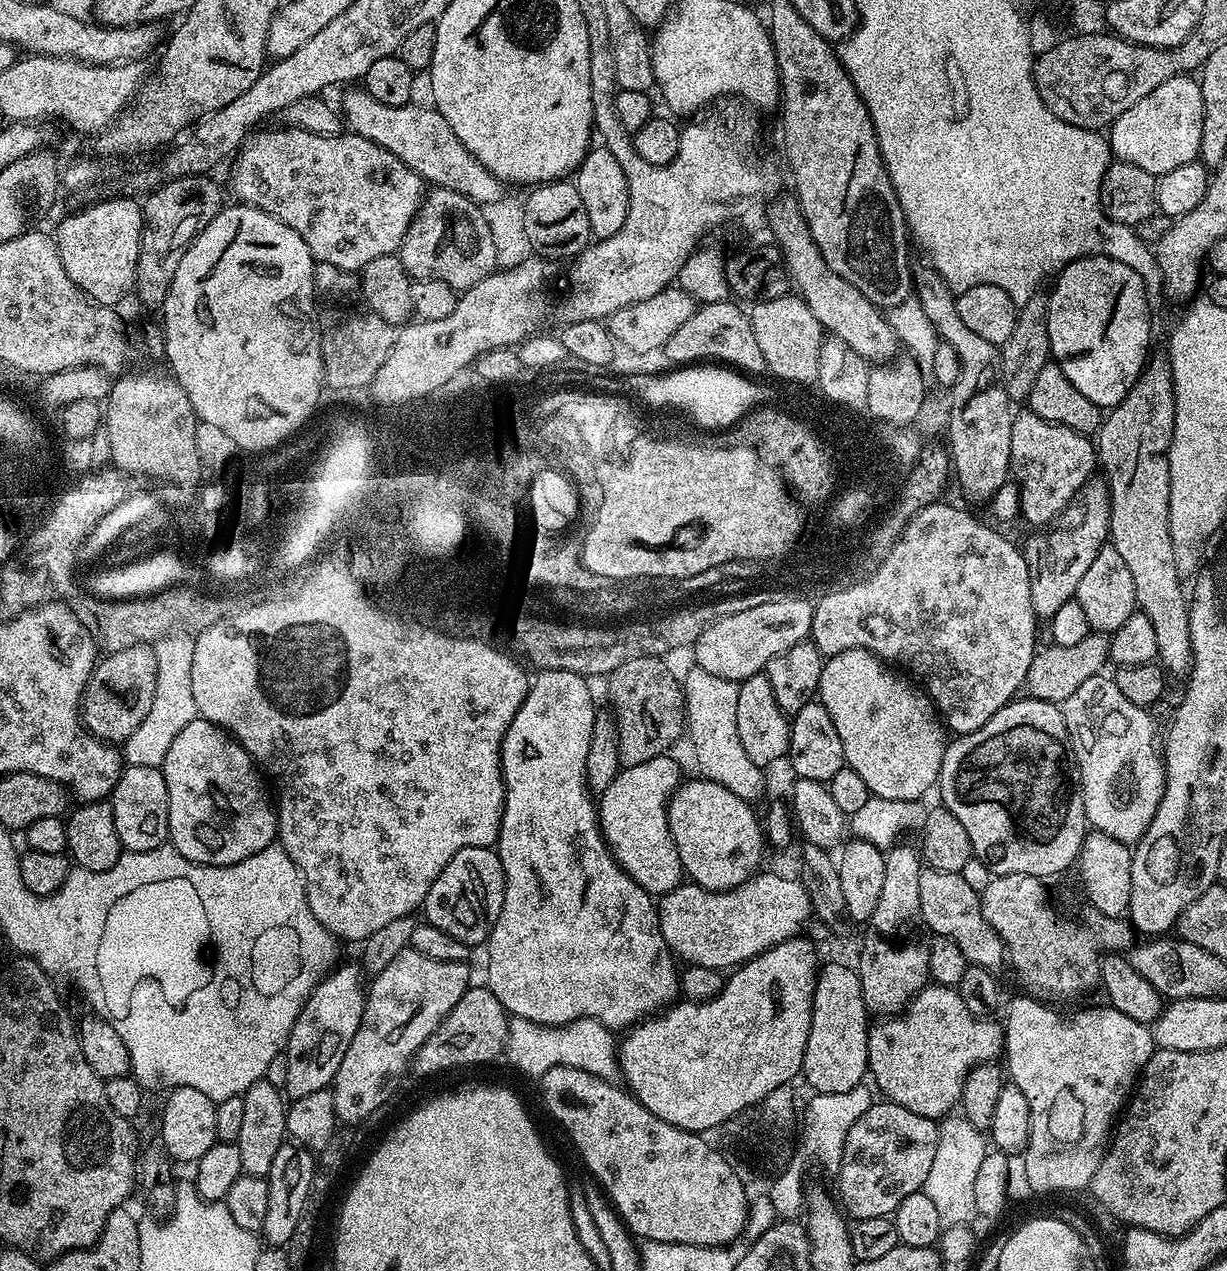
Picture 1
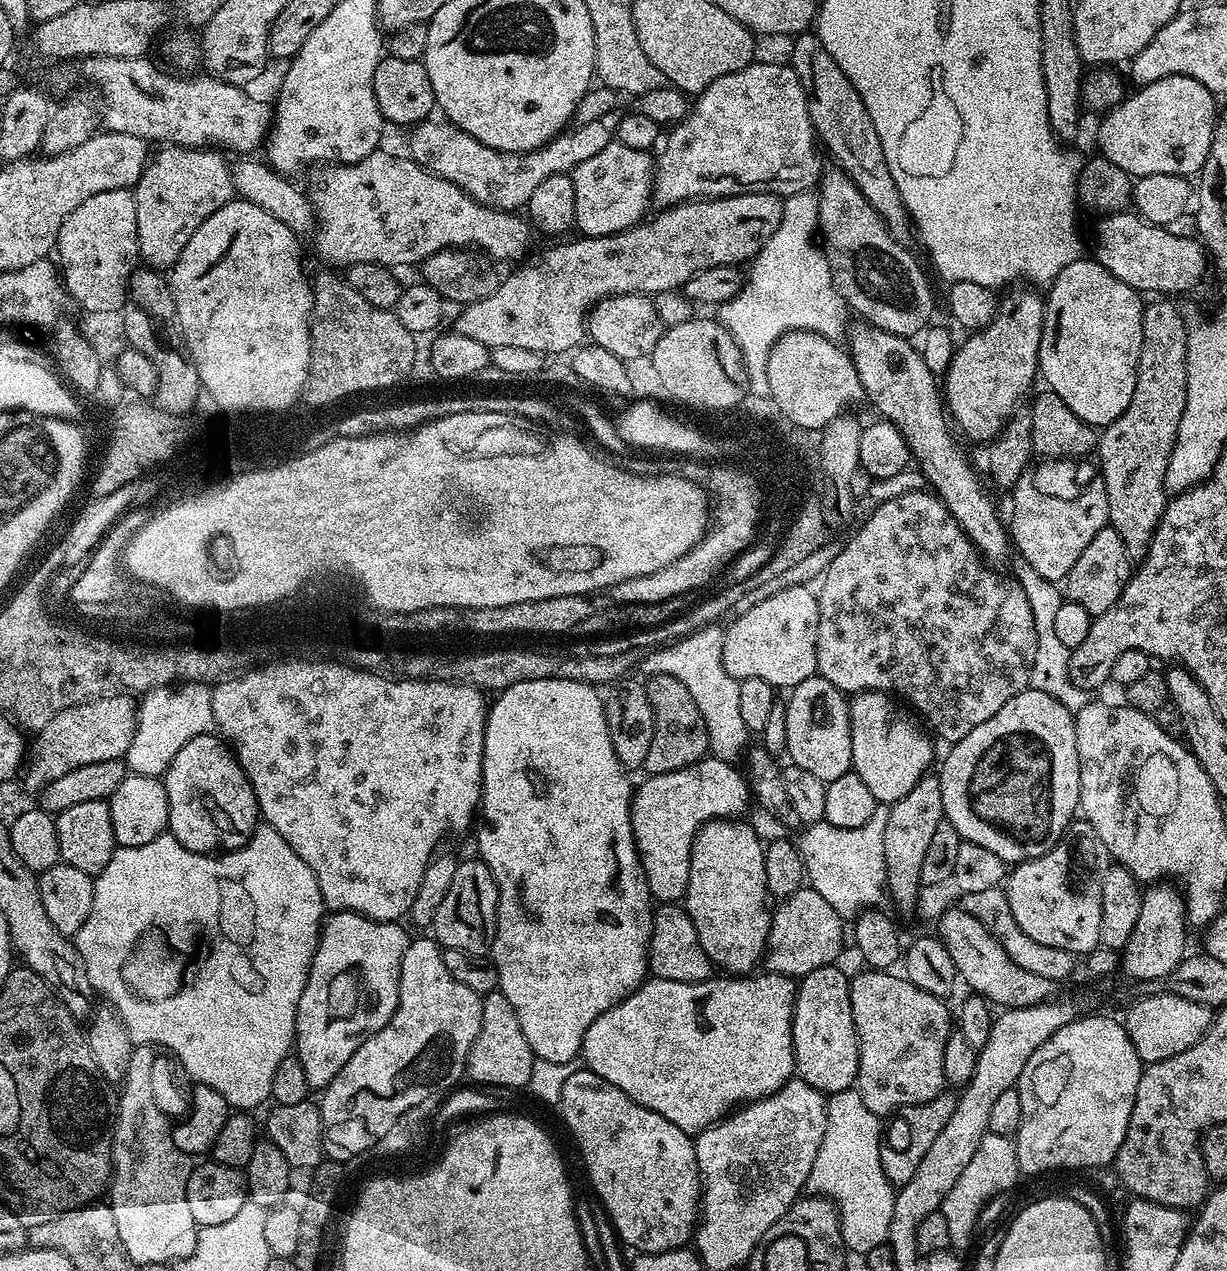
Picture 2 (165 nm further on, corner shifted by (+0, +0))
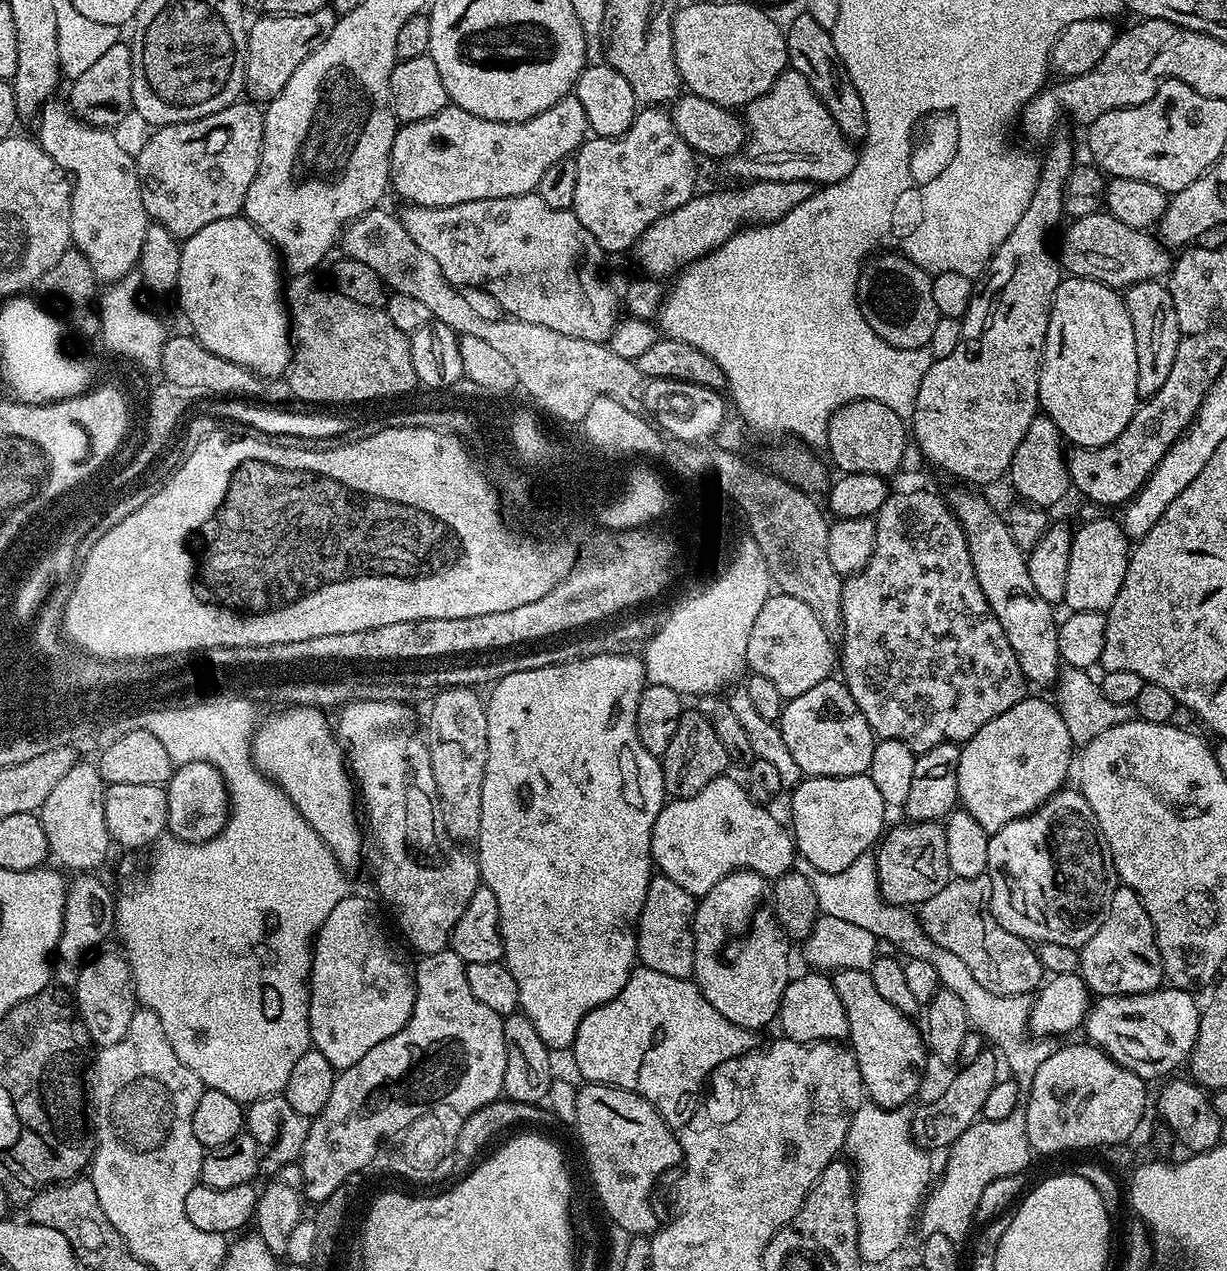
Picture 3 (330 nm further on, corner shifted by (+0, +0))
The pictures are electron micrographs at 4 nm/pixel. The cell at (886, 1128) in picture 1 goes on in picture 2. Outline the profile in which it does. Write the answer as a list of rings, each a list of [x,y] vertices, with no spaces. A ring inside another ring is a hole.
[[[952,1090],[940,1092],[934,1099],[927,1100],[924,1104],[905,1104],[904,1107],[896,1109],[892,1120],[883,1125],[880,1134],[880,1162],[886,1178],[894,1186],[910,1182],[914,1178],[914,1170],[918,1170],[918,1162],[930,1150],[934,1138],[938,1138],[938,1130],[946,1126],[946,1118],[954,1114],[957,1093]]]

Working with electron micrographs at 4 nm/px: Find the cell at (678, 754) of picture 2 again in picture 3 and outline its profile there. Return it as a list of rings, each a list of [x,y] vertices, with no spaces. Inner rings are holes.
[[[685,711],[680,718],[678,730],[674,730],[674,738],[670,738],[670,746],[666,746],[662,757],[665,793],[678,800],[698,794],[714,778],[729,771],[728,760],[730,753],[726,750],[722,738],[714,734],[714,726],[710,726],[708,719],[701,712]]]

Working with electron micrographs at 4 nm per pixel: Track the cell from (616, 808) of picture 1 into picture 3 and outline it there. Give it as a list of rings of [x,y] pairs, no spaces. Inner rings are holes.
[[[725,774],[714,778],[707,786],[704,787],[698,794],[694,794],[685,800],[675,798],[669,799],[665,803],[663,810],[658,814],[658,818],[654,822],[654,830],[652,831],[652,863],[658,869],[659,875],[670,878],[670,882],[678,882],[678,886],[682,886],[682,890],[686,890],[694,897],[702,897],[710,890],[714,890],[714,886],[722,878],[726,878],[726,874],[731,872],[739,872],[747,870],[756,872],[759,876],[765,878],[775,878],[793,871],[794,861],[798,855],[794,847],[794,837],[787,827],[780,825],[780,820],[772,812],[767,812],[769,809],[765,805],[760,804],[757,800],[752,799],[752,795],[748,793],[747,787],[743,783],[740,784],[736,780],[731,780],[731,775]]]

